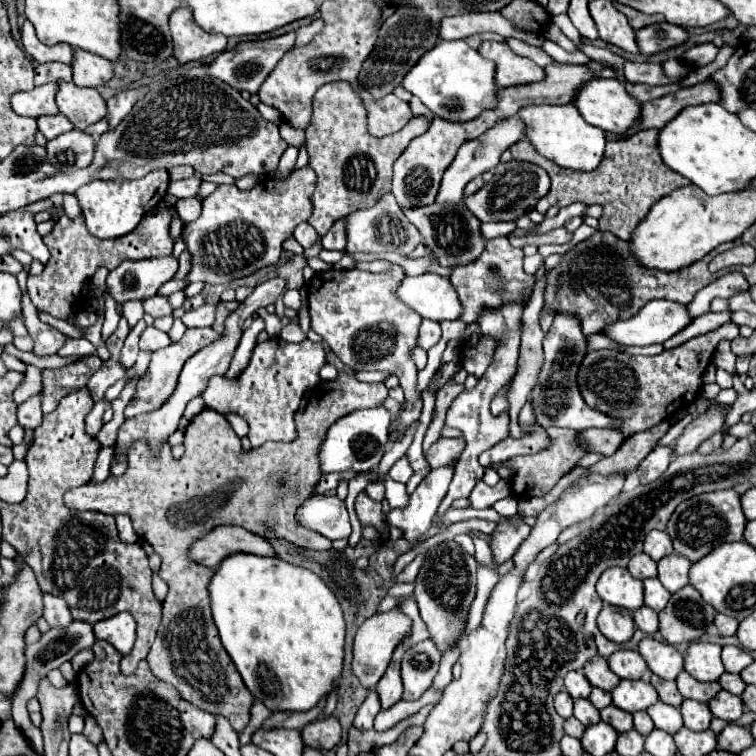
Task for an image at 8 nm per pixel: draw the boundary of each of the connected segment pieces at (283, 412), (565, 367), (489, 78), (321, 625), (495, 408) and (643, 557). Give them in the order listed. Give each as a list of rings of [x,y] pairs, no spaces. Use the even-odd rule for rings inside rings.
[[[269,338],[253,348],[249,366],[239,374],[237,379],[229,380],[224,379],[224,376],[212,376],[202,398],[206,406],[219,410],[222,414],[235,412],[241,418],[245,418],[249,424],[247,436],[253,448],[269,440],[291,442],[297,436],[293,416],[299,408],[303,394],[319,384],[319,368],[323,364],[325,364],[325,352],[321,342],[303,340],[299,344],[289,344],[281,338]]]
[[[569,314],[555,316],[549,332],[545,334],[543,352],[545,352],[545,368],[541,368],[539,380],[529,394],[533,412],[535,412],[535,422],[541,428],[559,426],[559,428],[571,428],[577,432],[585,428],[611,428],[613,420],[609,420],[609,416],[595,412],[585,404],[577,386],[579,368],[571,368],[587,354],[587,338],[581,332],[581,324],[575,316],[569,316]]]
[[[465,40],[439,42],[409,70],[403,80],[403,88],[417,96],[437,118],[469,122],[497,104],[495,62],[479,56],[479,52],[469,48]]]
[[[233,554],[217,568],[209,594],[213,620],[227,654],[253,698],[263,702],[271,712],[311,710],[339,684],[345,654],[345,620],[335,594],[319,576],[281,558]]]
[[[511,382],[507,384],[507,388],[503,388],[503,392],[497,392],[491,400],[491,414],[493,416],[499,416],[503,412],[509,412],[509,402],[507,402],[507,392],[509,392],[509,386]]]
[[[643,552],[643,554],[637,554],[637,556],[629,562],[627,570],[629,570],[635,578],[639,578],[639,580],[653,578],[653,576],[657,576],[657,562],[651,560],[651,556],[647,556],[647,554]]]

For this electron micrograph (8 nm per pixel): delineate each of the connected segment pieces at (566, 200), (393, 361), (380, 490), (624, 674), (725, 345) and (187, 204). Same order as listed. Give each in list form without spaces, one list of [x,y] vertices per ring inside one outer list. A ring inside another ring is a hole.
[[[639,130],[631,138],[609,140],[605,148],[605,158],[595,172],[573,172],[567,168],[559,168],[553,162],[547,164],[547,174],[551,176],[551,190],[543,196],[535,210],[545,214],[551,206],[569,206],[573,202],[583,202],[587,206],[599,204],[603,214],[599,218],[599,230],[611,232],[621,240],[629,240],[633,228],[645,218],[649,208],[673,192],[675,188],[687,186],[689,180],[683,180],[677,172],[671,172],[659,160],[659,148],[655,144],[659,130]]]
[[[395,264],[391,270],[379,273],[355,268],[317,272],[309,284],[311,328],[331,346],[339,360],[355,372],[383,370],[401,380],[405,408],[399,414],[399,438],[403,438],[409,426],[419,420],[423,408],[421,392],[417,390],[417,368],[411,358],[423,318],[413,308],[407,308],[407,304],[401,304],[399,296],[395,296],[395,288],[399,288],[403,276],[407,276],[405,270]],[[379,324],[389,324],[391,328],[377,328]]]
[[[373,482],[365,488],[365,494],[371,498],[371,500],[377,500],[377,502],[383,502],[383,496],[385,496],[385,488],[383,488],[383,482]]]
[[[617,650],[609,656],[609,668],[619,676],[619,678],[631,678],[637,680],[643,676],[647,670],[645,660],[639,656],[635,650]]]
[[[721,340],[719,342],[717,352],[715,352],[715,358],[713,358],[713,364],[717,368],[727,370],[729,374],[735,374],[735,354],[729,348],[729,340]]]
[[[185,198],[185,200],[181,200],[181,202],[175,206],[175,210],[177,210],[179,218],[183,220],[183,224],[187,224],[187,222],[193,222],[193,220],[199,218],[199,214],[201,214],[201,204],[199,204],[195,198]]]

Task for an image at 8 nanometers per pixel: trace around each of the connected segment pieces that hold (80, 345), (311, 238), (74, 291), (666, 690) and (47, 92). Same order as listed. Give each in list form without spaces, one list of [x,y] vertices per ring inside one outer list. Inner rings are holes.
[[[69,338],[65,344],[63,344],[63,348],[59,348],[59,354],[95,354],[95,348],[93,348],[93,344],[89,342],[89,340],[85,340],[85,338],[79,338],[79,340],[75,340],[75,338]]]
[[[307,222],[299,224],[299,226],[295,228],[293,236],[295,236],[295,240],[297,240],[304,249],[309,248],[309,246],[313,246],[313,244],[315,244],[315,240],[317,240],[317,232],[315,232],[315,228],[313,228],[311,224],[307,224]]]
[[[171,210],[149,214],[141,220],[141,224],[129,236],[121,236],[119,240],[95,240],[85,228],[83,216],[77,220],[69,220],[65,214],[55,222],[53,230],[43,236],[45,246],[51,252],[51,260],[47,268],[39,276],[29,276],[27,292],[31,302],[39,312],[47,312],[55,318],[67,320],[75,312],[75,302],[81,300],[81,290],[85,282],[89,282],[97,268],[113,270],[125,260],[139,260],[139,258],[159,258],[169,256],[173,252],[173,240],[169,236],[169,226],[173,220]]]
[[[651,676],[651,684],[653,684],[653,688],[657,690],[661,702],[665,702],[665,704],[669,704],[669,706],[675,706],[675,708],[681,706],[683,696],[679,696],[679,690],[677,690],[675,682],[663,680],[663,678],[659,678],[659,676]]]
[[[45,84],[39,88],[33,88],[31,92],[15,92],[11,96],[11,108],[19,116],[45,116],[45,114],[57,114],[59,108],[55,104],[55,92],[59,90],[57,84]]]

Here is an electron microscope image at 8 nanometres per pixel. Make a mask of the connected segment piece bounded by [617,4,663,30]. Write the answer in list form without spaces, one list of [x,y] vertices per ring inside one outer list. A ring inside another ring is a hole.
[[[617,4],[617,10],[629,18],[629,24],[631,24],[635,30],[663,22],[663,16],[647,16],[647,14],[641,14],[641,12],[637,12],[637,10],[629,8],[629,6],[623,6],[623,4]]]

